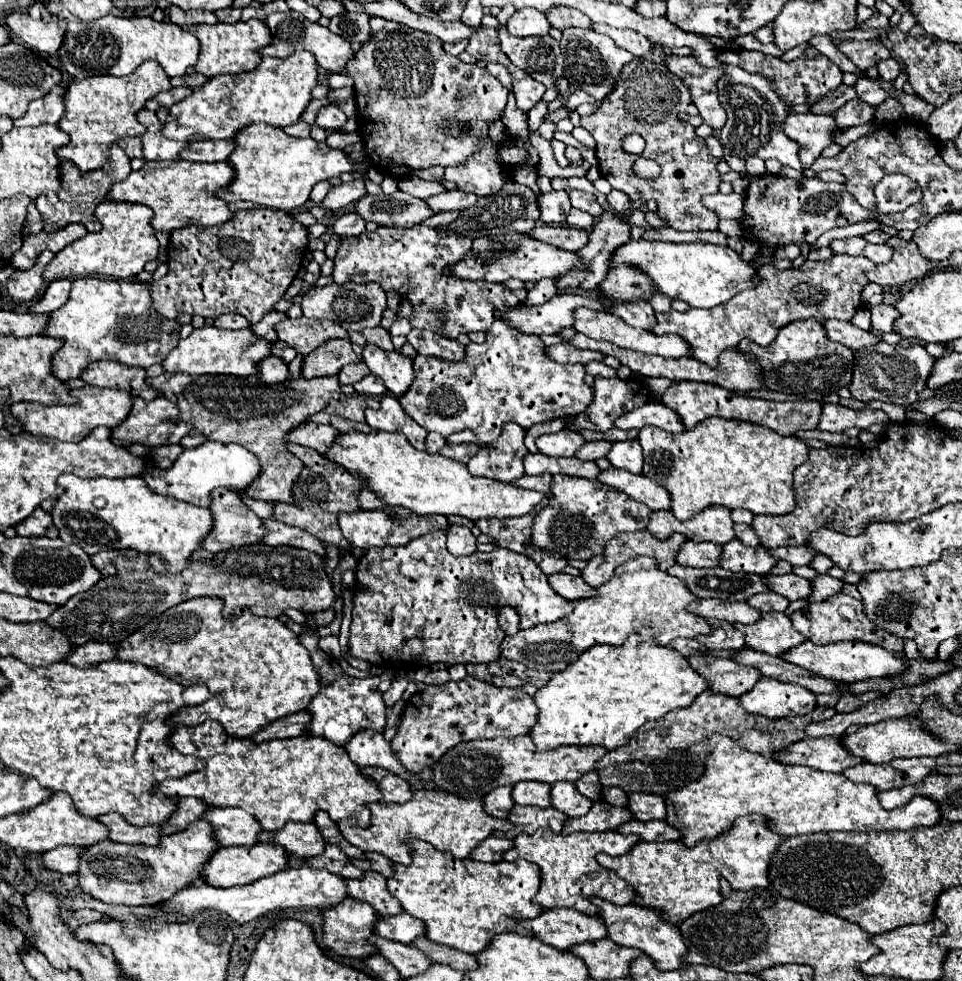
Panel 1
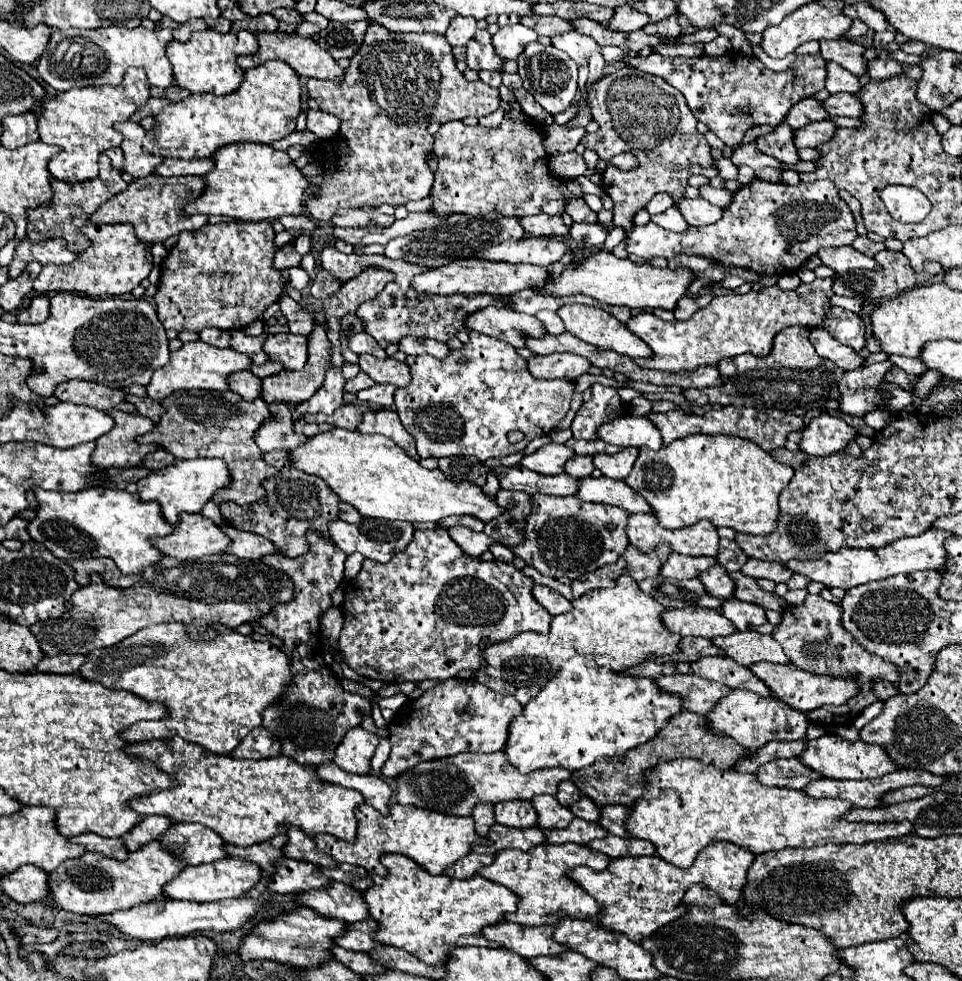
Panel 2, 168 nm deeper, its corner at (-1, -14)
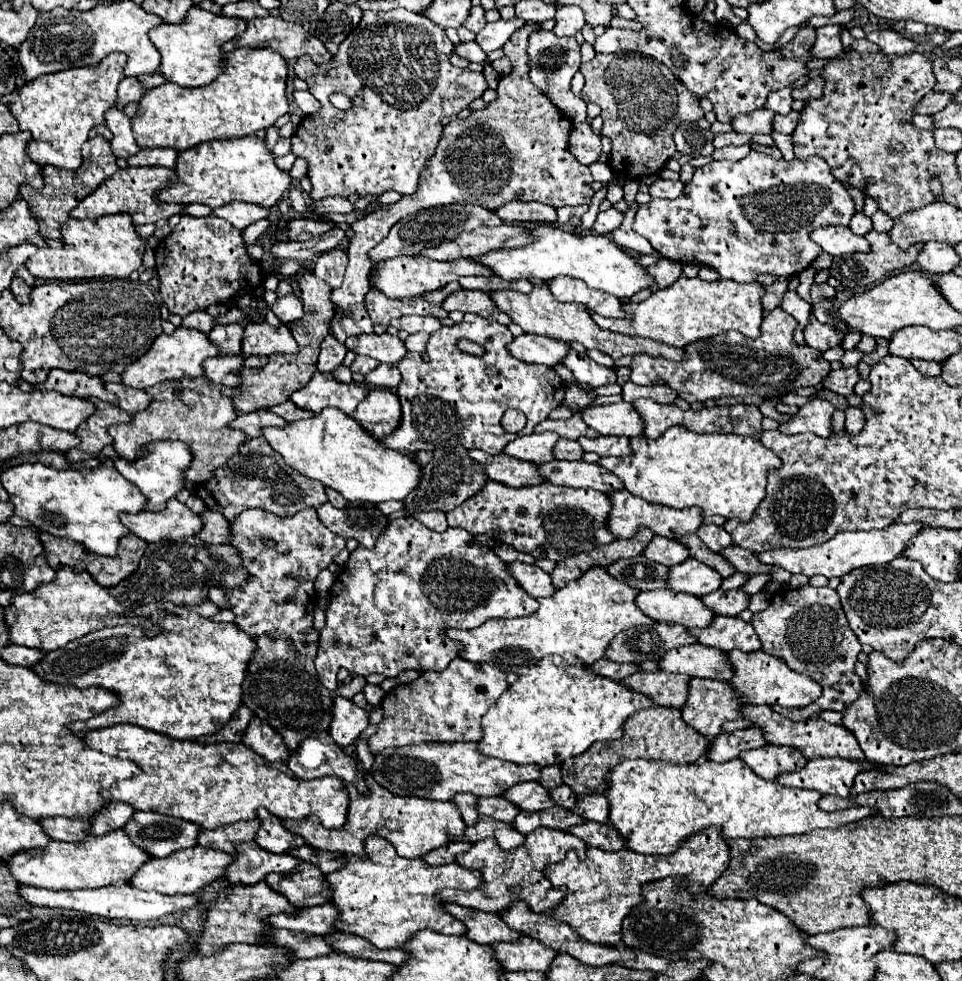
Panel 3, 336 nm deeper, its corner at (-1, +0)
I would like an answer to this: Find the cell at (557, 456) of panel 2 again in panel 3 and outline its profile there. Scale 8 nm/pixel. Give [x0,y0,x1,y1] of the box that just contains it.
[504,431,560,465]

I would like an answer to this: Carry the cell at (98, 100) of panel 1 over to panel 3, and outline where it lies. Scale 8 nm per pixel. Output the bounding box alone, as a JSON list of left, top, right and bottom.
[10,53,128,171]

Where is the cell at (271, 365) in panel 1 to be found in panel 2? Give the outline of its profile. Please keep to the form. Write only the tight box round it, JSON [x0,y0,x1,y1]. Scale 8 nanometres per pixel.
[226,369,262,399]

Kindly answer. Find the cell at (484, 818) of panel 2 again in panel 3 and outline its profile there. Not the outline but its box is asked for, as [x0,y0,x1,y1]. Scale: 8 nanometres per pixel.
[452,793,478,827]

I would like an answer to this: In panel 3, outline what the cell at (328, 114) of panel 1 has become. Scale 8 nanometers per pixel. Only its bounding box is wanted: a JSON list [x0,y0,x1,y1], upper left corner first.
[294,91,322,115]

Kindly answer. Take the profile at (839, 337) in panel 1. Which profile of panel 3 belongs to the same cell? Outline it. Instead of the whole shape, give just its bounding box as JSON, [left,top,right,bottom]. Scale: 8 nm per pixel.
[804,317,844,351]

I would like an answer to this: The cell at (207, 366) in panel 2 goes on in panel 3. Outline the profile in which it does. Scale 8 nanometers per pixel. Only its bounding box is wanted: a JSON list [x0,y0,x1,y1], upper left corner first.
[122,327,220,389]

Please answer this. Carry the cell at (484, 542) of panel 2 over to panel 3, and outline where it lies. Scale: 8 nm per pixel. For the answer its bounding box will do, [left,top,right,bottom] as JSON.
[446,481,616,563]

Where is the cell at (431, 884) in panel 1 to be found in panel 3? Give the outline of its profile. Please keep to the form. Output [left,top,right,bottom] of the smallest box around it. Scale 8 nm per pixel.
[328,835,482,949]

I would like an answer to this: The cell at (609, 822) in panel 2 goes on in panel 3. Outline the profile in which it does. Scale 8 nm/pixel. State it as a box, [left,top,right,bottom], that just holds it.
[576,795,610,823]

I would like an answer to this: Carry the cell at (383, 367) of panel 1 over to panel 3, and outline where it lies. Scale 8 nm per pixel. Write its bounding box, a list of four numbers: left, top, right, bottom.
[346,335,406,363]

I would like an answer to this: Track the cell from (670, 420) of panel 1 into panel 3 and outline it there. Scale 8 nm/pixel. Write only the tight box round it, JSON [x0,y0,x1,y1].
[584,401,644,437]

